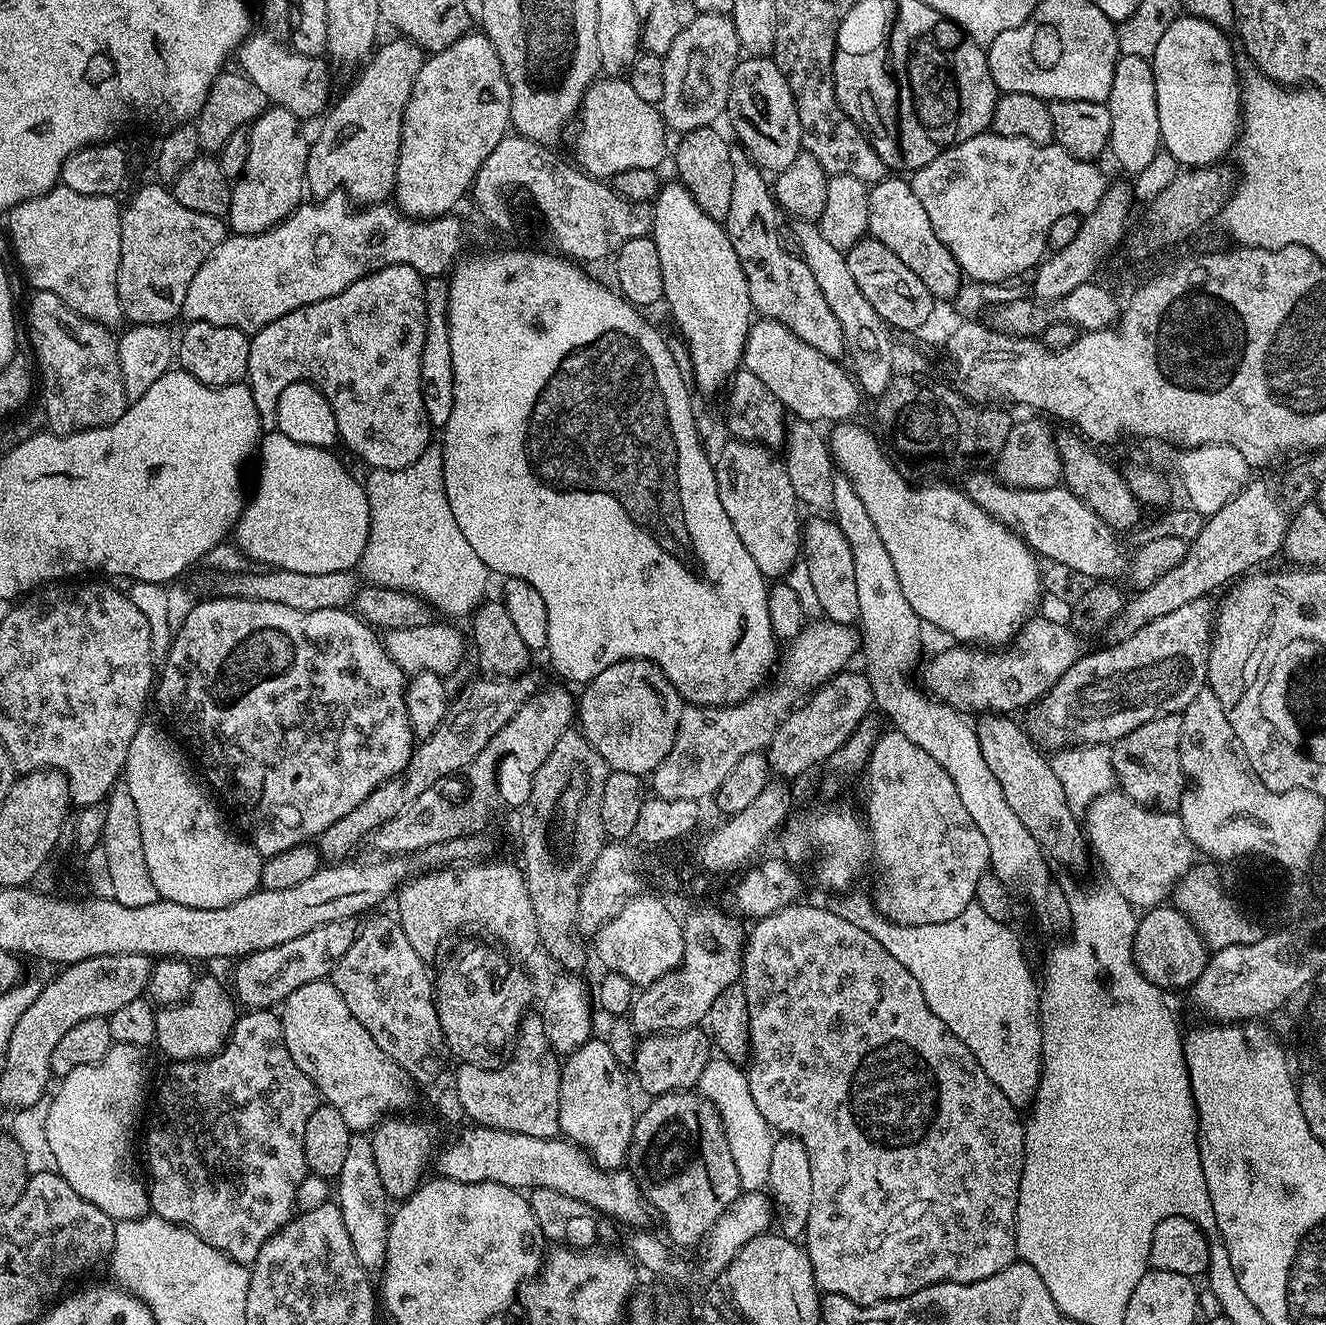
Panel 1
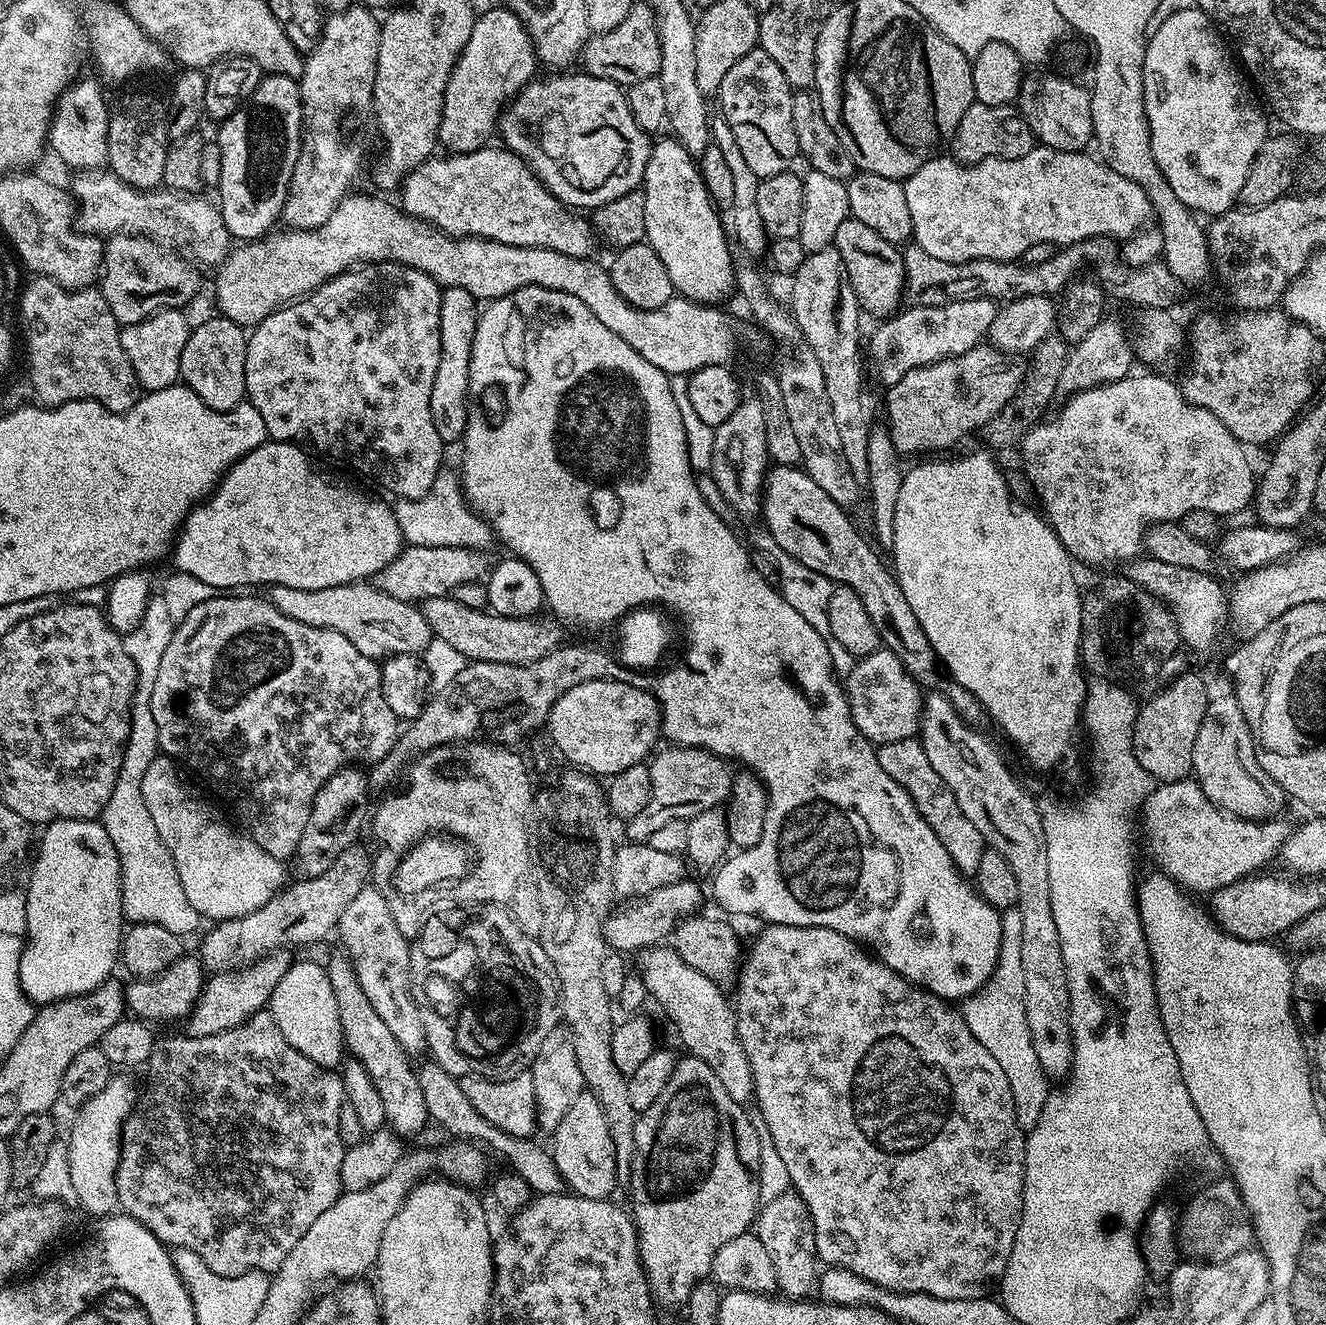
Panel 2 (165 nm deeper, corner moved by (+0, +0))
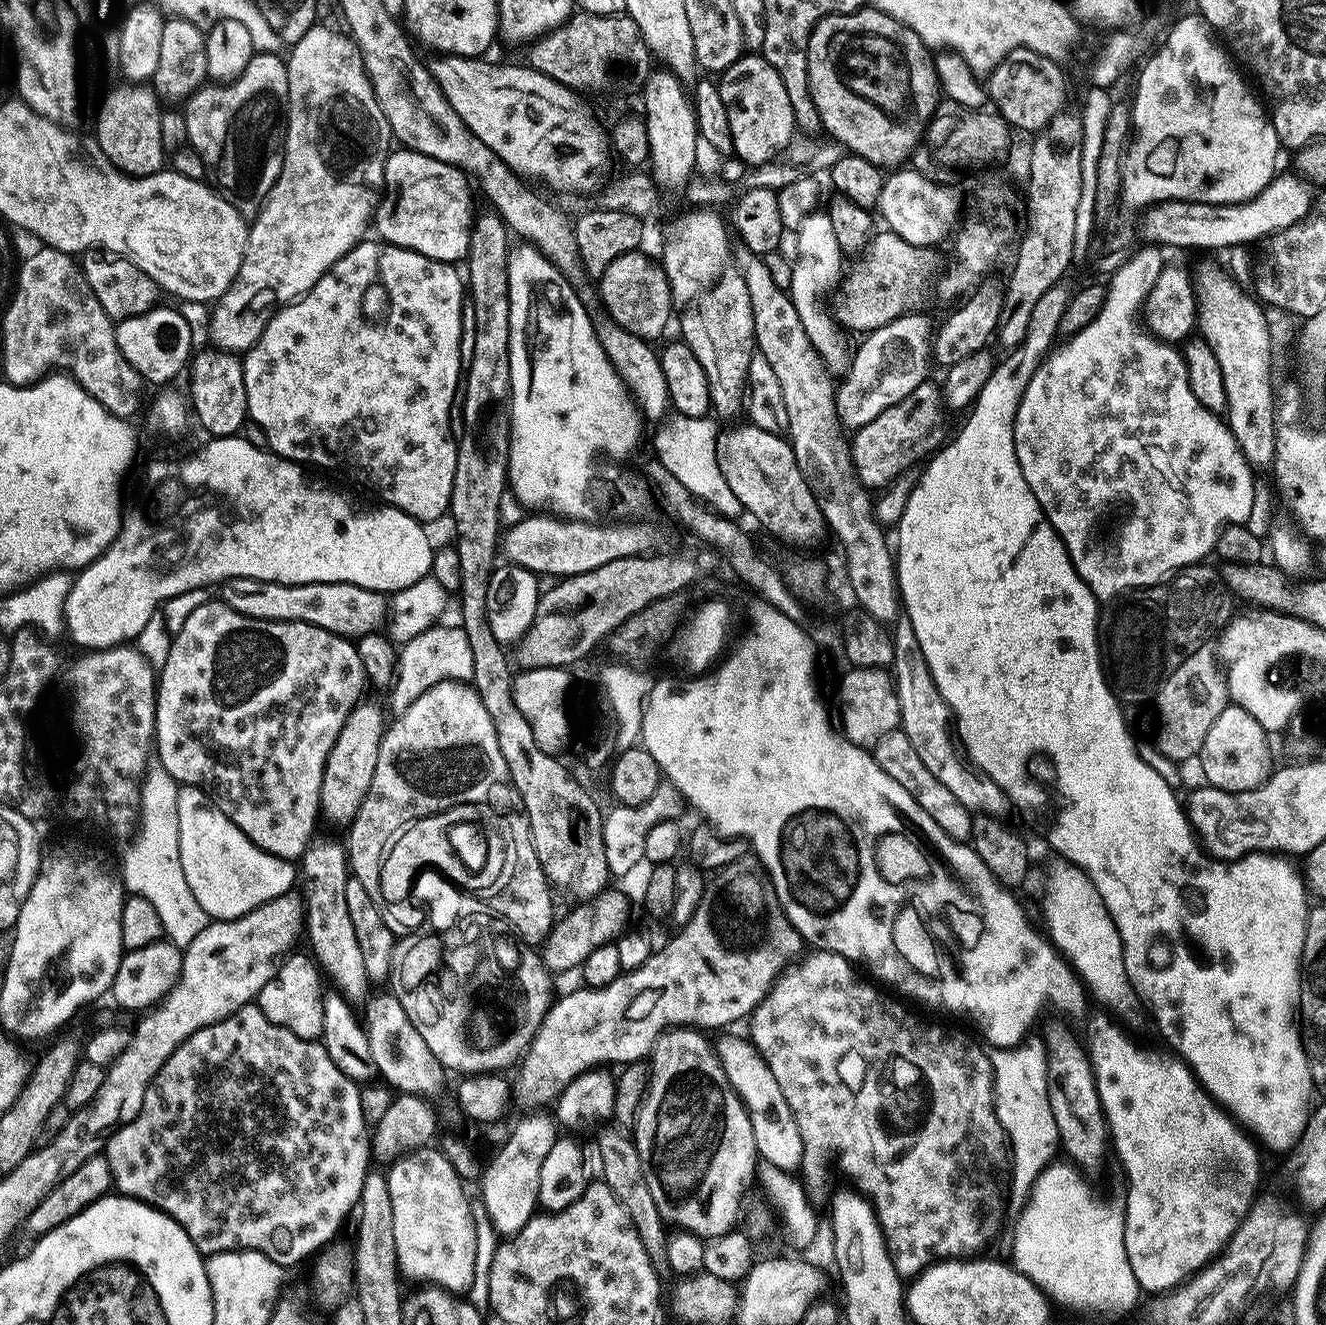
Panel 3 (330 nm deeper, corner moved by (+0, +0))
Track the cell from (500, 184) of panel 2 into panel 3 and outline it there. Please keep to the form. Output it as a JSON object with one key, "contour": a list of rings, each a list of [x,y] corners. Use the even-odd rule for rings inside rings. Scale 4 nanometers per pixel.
{"contour":[[[393,151],[385,164],[382,195],[374,215],[374,230],[376,226],[377,232],[375,235],[383,243],[409,248],[410,251],[422,254],[426,258],[445,262],[463,261],[468,254],[474,221],[472,192],[468,189],[468,184],[470,185],[470,180],[465,173],[446,162],[438,162],[438,158],[430,158],[421,152]]]}

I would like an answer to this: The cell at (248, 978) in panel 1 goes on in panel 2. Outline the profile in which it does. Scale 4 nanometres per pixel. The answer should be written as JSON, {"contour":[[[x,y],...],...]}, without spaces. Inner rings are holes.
{"contour":[[[277,950],[261,956],[253,964],[236,969],[235,972],[213,975],[205,983],[200,1000],[192,1008],[191,1014],[184,1017],[183,1035],[190,1038],[210,1038],[210,1034],[222,1034],[246,1022],[255,1012],[265,1011],[274,994],[274,986],[282,982],[282,974],[290,970],[292,963],[294,956],[291,951]]]}

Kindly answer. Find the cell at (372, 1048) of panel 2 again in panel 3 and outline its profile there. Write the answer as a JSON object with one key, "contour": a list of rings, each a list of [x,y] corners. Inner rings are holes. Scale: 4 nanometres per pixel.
{"contour":[[[313,843],[305,850],[302,863],[302,884],[304,880],[304,893],[306,899],[306,940],[312,943],[310,949],[317,965],[322,969],[323,975],[332,979],[331,987],[352,1006],[364,1006],[370,999],[370,981],[366,974],[366,965],[362,962],[362,950],[358,946],[358,938],[354,938],[354,922],[350,922],[350,910],[346,907],[346,882],[350,878],[348,854],[343,843],[319,844]]]}

